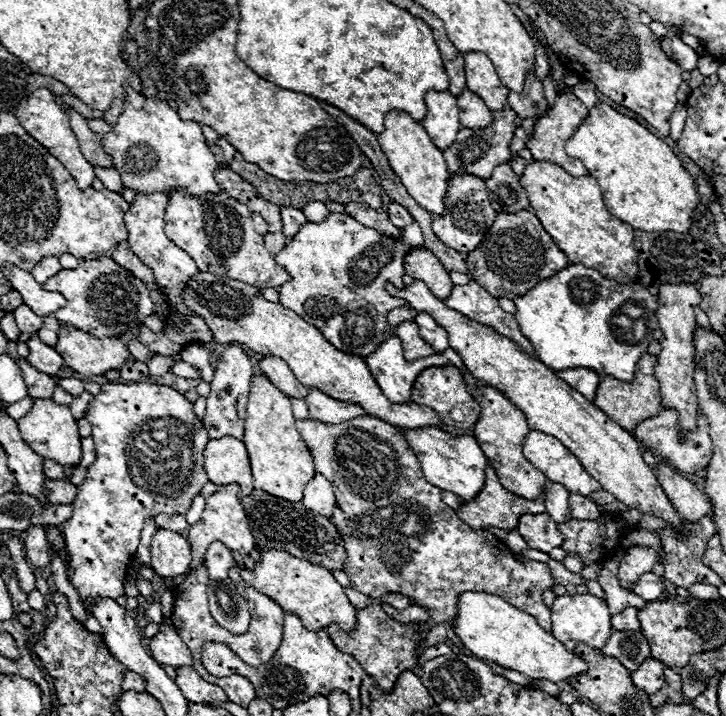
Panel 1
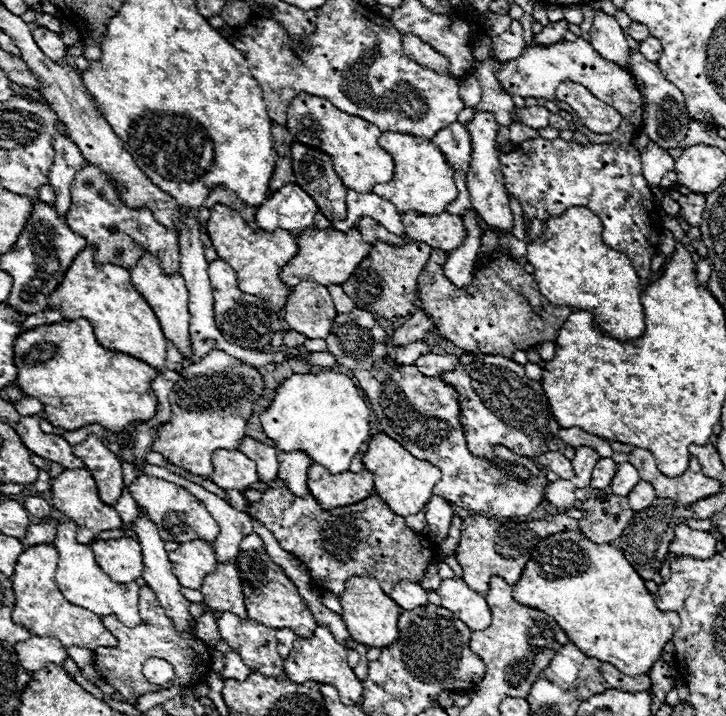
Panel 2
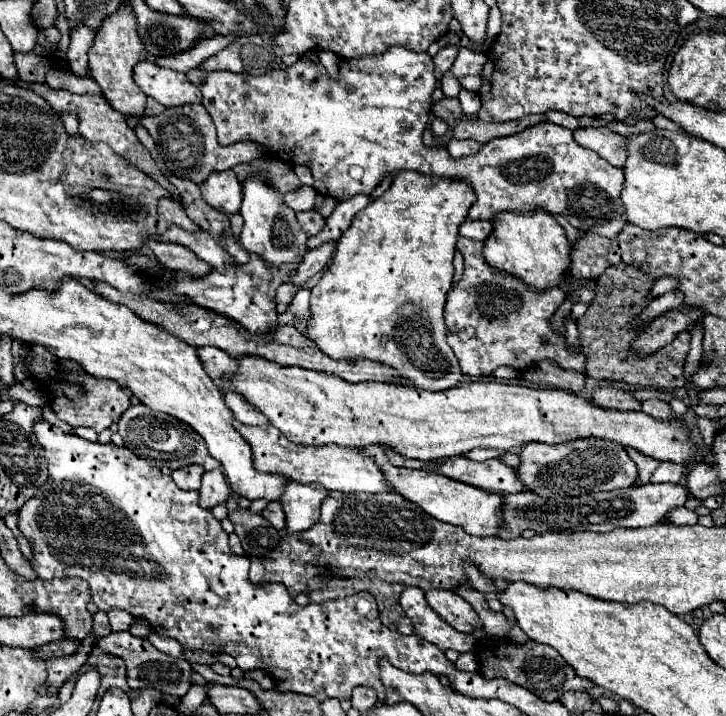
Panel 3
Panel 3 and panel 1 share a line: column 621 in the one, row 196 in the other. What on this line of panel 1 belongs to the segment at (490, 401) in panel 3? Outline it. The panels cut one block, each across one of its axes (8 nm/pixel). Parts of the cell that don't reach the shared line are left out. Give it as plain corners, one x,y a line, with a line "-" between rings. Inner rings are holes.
394,110
388,112
384,118
384,132
378,136
378,142
382,146
382,152
388,158
390,168
394,168
396,176
402,180
404,188
408,188
408,194
428,212
442,214
444,212
444,196
448,188
448,168
442,156
442,150
434,146
428,132
406,112

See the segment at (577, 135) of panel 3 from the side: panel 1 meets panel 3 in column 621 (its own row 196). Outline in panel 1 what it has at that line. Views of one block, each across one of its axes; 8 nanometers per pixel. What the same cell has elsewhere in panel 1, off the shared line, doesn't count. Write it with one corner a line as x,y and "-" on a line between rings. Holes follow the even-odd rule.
136,192
136,198
130,206
130,210
124,216
124,224
128,230
128,242
132,252
136,252
136,256
140,256
140,260
144,260
144,264
148,264
154,270
156,282
162,288
168,304
176,304
180,302
180,288
186,284
186,280
190,280
198,268
196,262
176,244
172,244
172,240
168,240
168,236
164,234
164,208
168,204
168,196
164,192
154,192
154,194
140,194

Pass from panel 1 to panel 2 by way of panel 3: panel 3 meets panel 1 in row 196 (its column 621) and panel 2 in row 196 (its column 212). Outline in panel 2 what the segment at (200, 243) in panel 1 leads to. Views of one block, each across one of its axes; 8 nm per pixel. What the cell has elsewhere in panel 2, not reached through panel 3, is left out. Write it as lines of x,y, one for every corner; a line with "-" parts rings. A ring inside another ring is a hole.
84,166
72,180
72,208
66,216
68,228
88,240
88,246
94,248
96,264
118,264
126,270
134,268
144,252
158,258
166,274
180,272
180,252
178,252
178,234
164,228
152,216
150,208
130,208
122,202
118,188
110,184
110,176
98,166

